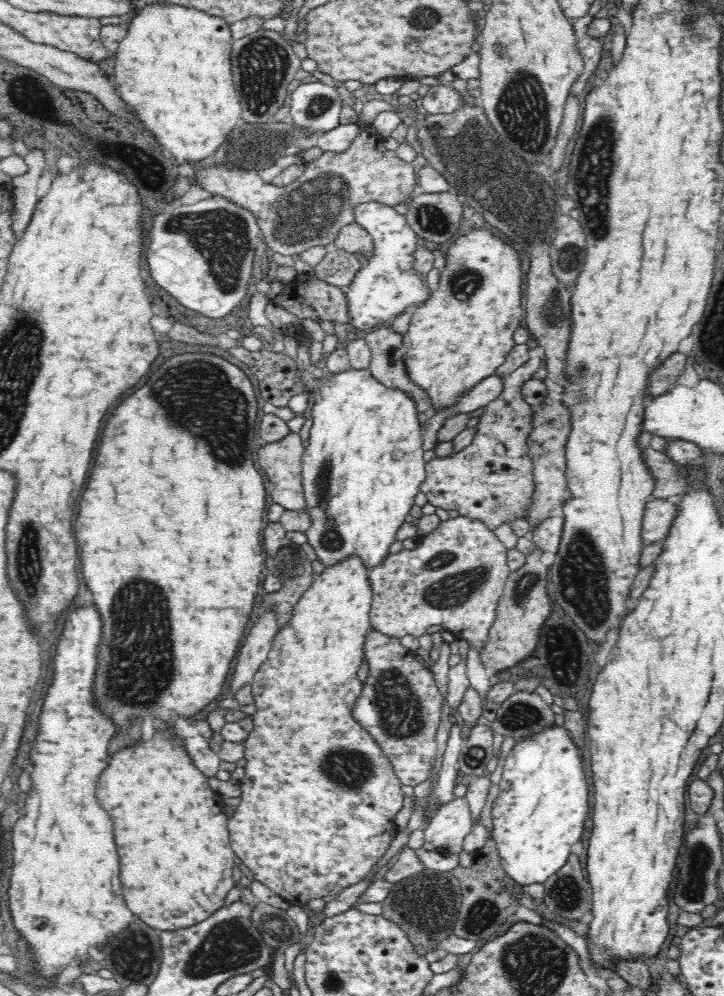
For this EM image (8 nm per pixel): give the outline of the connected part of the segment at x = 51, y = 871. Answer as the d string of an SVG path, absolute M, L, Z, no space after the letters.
M94 604L90 606L80 606L80 608L74 608L74 610L68 610L68 616L64 618L64 627L62 633L60 633L60 640L58 640L58 646L56 646L56 656L52 660L54 664L54 678L52 678L52 684L46 692L46 698L44 698L44 708L40 712L40 720L38 720L38 736L34 740L34 746L30 750L30 760L32 760L31 772L31 787L27 792L25 799L26 815L18 818L16 826L14 826L14 834L12 834L13 844L13 871L10 877L10 887L8 889L9 894L9 911L13 920L13 925L17 931L21 934L22 938L26 939L26 942L32 947L36 956L33 960L35 962L35 968L39 970L40 980L55 980L56 976L72 962L73 958L79 958L80 964L85 960L91 959L88 956L88 948L90 946L96 946L100 950L107 942L108 939L117 932L122 932L128 924L130 924L136 916L128 908L126 904L123 890L120 882L120 876L118 876L118 855L117 848L114 846L114 832L112 830L113 822L108 812L106 812L99 803L96 794L97 783L96 780L100 778L102 770L108 766L108 744L110 744L110 738L116 734L116 726L114 722L102 714L94 700L92 700L92 686L94 686L94 676L96 676L96 668L98 668L98 644L100 644L100 638L102 638L102 618L96 610Z

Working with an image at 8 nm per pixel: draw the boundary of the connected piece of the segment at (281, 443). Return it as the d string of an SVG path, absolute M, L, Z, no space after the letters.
M290 432L282 440L266 443L257 448L258 464L268 476L272 488L270 488L269 502L274 502L283 506L285 510L302 510L305 508L305 496L301 481L302 455L305 447L302 444L298 433Z

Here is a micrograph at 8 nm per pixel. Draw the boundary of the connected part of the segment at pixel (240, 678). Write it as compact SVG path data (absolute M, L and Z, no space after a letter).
M268 608L270 612L262 614L260 620L254 624L250 634L246 636L238 656L236 656L236 666L230 678L230 699L235 698L235 694L240 691L245 684L253 681L256 671L260 665L268 658L272 642L278 633L278 619L275 610Z

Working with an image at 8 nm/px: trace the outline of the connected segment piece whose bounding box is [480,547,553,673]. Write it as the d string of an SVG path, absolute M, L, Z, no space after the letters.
M535 547L533 552L527 556L526 564L516 572L511 572L504 584L503 596L500 596L500 604L496 609L495 624L492 624L489 640L480 652L480 660L489 673L510 668L532 654L540 638L540 628L552 610L553 603L547 594L548 568L539 560L542 549Z

